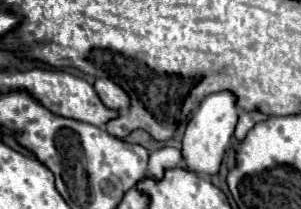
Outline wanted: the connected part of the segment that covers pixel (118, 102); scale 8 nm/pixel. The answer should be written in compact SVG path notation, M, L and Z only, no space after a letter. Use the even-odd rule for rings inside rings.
M96 79L94 89L106 107L116 111L122 111L128 107L128 95L122 91L122 87L112 83L110 79Z

